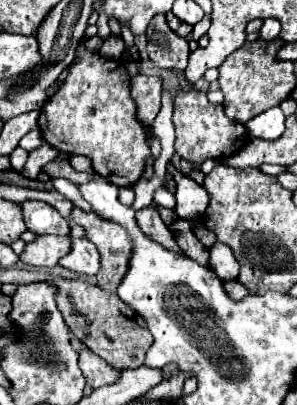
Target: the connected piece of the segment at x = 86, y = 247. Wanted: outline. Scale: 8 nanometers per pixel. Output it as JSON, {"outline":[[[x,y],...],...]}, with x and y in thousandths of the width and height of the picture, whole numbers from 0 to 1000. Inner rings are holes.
{"outline":[[[249,590],[242,620],[215,640],[202,640],[202,654],[249,669],[249,674],[276,674],[276,679],[310,684],[337,664],[337,625],[310,595]]]}

